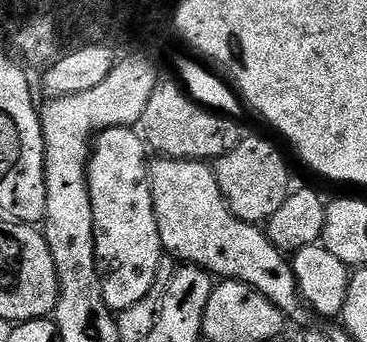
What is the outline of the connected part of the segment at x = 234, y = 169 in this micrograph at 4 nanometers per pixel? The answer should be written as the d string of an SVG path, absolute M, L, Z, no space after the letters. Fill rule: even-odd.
M246 136L227 155L217 158L215 172L219 191L223 191L223 199L229 205L229 210L240 221L246 221L252 225L268 223L271 215L283 207L283 203L289 198L291 186L289 186L289 165L285 157L269 141L261 137Z

